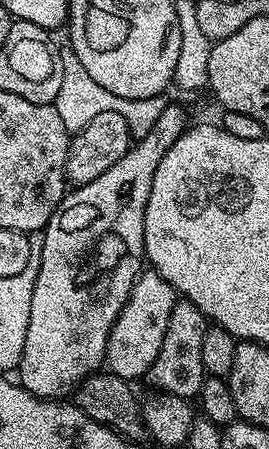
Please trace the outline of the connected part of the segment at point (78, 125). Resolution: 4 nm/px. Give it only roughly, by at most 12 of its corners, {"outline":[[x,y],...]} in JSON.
{"outline":[[69,45],[52,105],[67,132],[118,113],[133,138],[160,119],[165,96],[118,97],[92,80]]}

